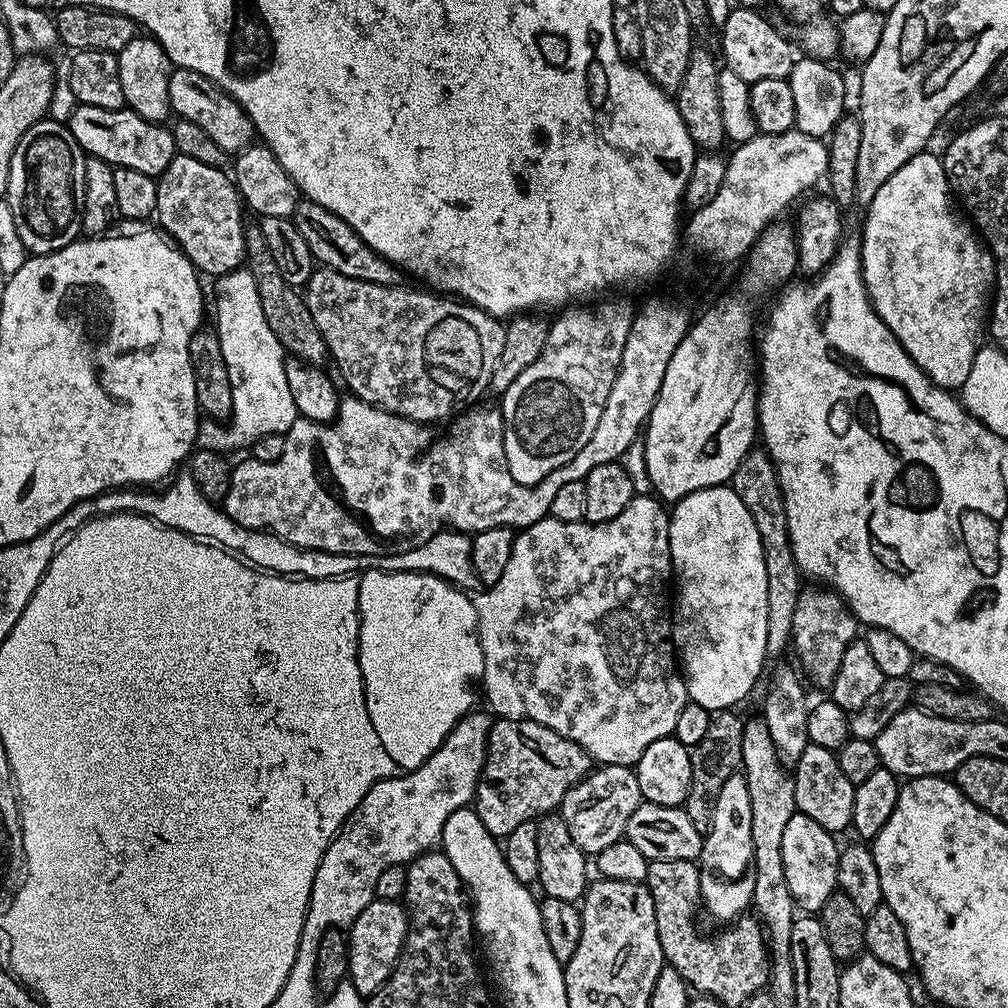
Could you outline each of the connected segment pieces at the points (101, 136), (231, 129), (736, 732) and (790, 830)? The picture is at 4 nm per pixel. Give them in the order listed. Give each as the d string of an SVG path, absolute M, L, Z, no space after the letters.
M77 104L66 123L70 134L74 134L84 153L94 158L102 158L117 168L142 170L142 174L159 178L166 166L170 166L172 159L178 155L171 127L150 122L127 107L102 110L98 106Z
M176 68L168 80L170 86L170 109L181 120L192 120L214 140L227 154L239 154L254 140L250 118L233 96L219 88L213 80L207 80L194 70Z
M725 710L722 712L713 712L710 726L706 729L706 734L702 737L702 742L698 742L690 749L692 754L692 765L690 766L690 790L688 797L683 802L684 813L690 818L694 830L701 834L706 834L712 828L714 822L714 806L718 806L718 794L722 794L722 785L726 783L731 776L737 775L742 768L742 734L744 733L743 715L739 716L739 711Z
M797 812L786 822L785 833L782 834L782 864L785 867L786 884L790 888L793 903L805 913L819 913L837 889L840 848L835 840L833 833L802 813Z

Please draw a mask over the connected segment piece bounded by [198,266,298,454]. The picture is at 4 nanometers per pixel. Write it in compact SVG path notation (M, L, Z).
M241 266L219 277L215 284L214 330L220 336L222 354L226 354L226 370L230 370L234 406L227 426L220 422L201 423L198 444L202 448L228 454L231 453L231 448L247 449L266 434L287 433L288 427L298 418L298 413L294 397L290 395L290 386L286 382L286 351L262 314L253 275Z

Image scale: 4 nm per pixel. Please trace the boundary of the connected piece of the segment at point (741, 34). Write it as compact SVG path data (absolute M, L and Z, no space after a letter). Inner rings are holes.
M733 7L730 18L719 29L720 48L724 51L723 63L734 74L740 75L747 84L752 85L762 78L788 79L792 69L794 53L788 40L766 17L755 8Z

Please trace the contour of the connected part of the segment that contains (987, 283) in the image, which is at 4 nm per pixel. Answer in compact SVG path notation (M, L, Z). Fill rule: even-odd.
M932 150L919 152L914 158L910 158L910 162L906 162L906 166L902 166L902 170L894 170L894 174L890 174L890 178L886 178L886 182L882 182L878 194L874 194L872 201L866 205L868 217L864 220L864 232L862 231L860 242L860 267L864 273L864 285L878 318L882 318L882 322L886 322L886 326L892 331L894 338L898 338L898 342L904 347L908 357L938 387L949 390L959 390L970 374L970 366L974 366L974 354L982 347L980 335L983 332L985 335L986 332L986 317L990 312L990 297L994 292L993 257L982 243L981 237L974 231L973 225L961 215L958 208L958 213L956 213L955 207L957 208L957 205L954 203L954 193L946 178L943 159L937 153L935 156Z

